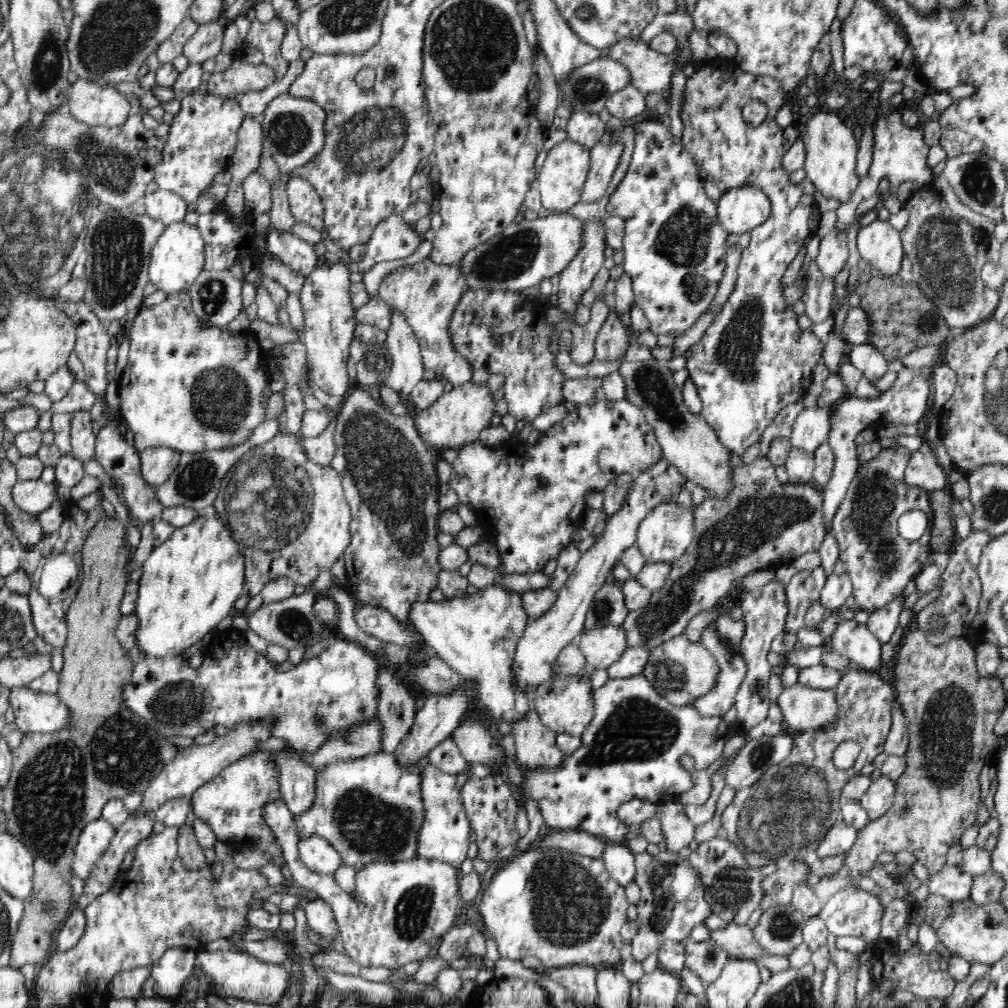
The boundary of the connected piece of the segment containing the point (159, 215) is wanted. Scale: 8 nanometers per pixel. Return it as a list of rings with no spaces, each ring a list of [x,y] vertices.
[[[157,189],[145,196],[146,215],[166,225],[182,222],[187,214],[188,203],[176,193]]]

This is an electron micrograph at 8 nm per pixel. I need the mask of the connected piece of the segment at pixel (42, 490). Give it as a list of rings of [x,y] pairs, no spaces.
[[[41,479],[18,480],[10,492],[17,507],[26,513],[39,515],[56,501],[57,488],[54,482],[46,484]]]

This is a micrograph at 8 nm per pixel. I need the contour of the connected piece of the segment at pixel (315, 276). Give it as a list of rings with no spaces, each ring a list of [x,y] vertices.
[[[332,264],[316,268],[308,277],[299,299],[304,311],[304,345],[308,349],[308,364],[320,390],[343,399],[352,386],[347,371],[349,349],[356,328],[355,305],[351,301],[350,268]]]

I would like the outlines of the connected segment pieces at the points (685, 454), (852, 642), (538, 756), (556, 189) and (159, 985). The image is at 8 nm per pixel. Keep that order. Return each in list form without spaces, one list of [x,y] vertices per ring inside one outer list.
[[[624,361],[619,366],[626,385],[626,396],[644,414],[646,422],[654,429],[663,456],[671,461],[680,473],[700,485],[713,496],[729,494],[733,488],[730,478],[731,449],[719,440],[715,429],[705,416],[692,414],[685,405],[682,390],[676,387],[673,372],[663,361]]]
[[[854,618],[840,620],[827,647],[849,658],[849,662],[856,664],[859,669],[873,671],[882,666],[881,642],[866,624],[858,623]]]
[[[534,708],[522,723],[510,726],[516,740],[517,763],[525,770],[558,768],[566,758],[556,745],[557,734],[541,724]]]
[[[568,138],[547,152],[536,180],[541,194],[542,207],[550,212],[561,214],[578,204],[589,171],[590,153],[586,145],[578,144]]]
[[[172,947],[150,967],[156,996],[172,998],[182,992],[184,983],[193,976],[195,954],[192,947]]]

